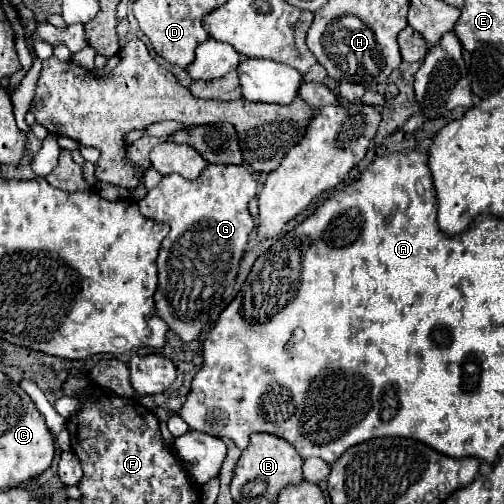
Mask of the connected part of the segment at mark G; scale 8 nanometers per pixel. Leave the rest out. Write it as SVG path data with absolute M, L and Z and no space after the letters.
M208 164L208 168L196 180L180 178L180 174L164 176L156 188L152 188L142 200L138 200L140 212L146 218L170 226L170 234L164 238L158 254L158 288L154 294L154 302L156 314L182 342L192 342L200 336L204 322L210 318L210 314L216 308L222 308L226 286L234 284L238 264L248 242L248 234L254 230L254 220L248 212L248 202L254 196L256 180L244 166Z

